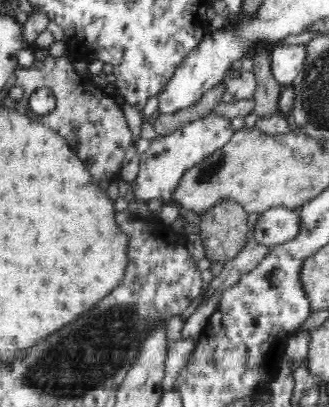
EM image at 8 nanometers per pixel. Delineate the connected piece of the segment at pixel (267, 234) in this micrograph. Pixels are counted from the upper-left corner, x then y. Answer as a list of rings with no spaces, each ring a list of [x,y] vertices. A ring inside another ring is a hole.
[[[275,207],[262,212],[258,217],[254,240],[273,248],[285,244],[298,234],[298,212],[294,209]]]

